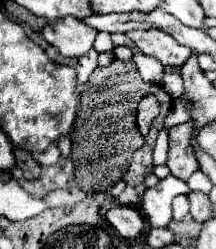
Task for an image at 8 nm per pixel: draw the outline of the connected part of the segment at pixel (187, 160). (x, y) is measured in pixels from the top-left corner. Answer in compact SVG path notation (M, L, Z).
M191 121L171 129L167 167L175 177L183 181L187 181L199 169L195 151L191 151Z

